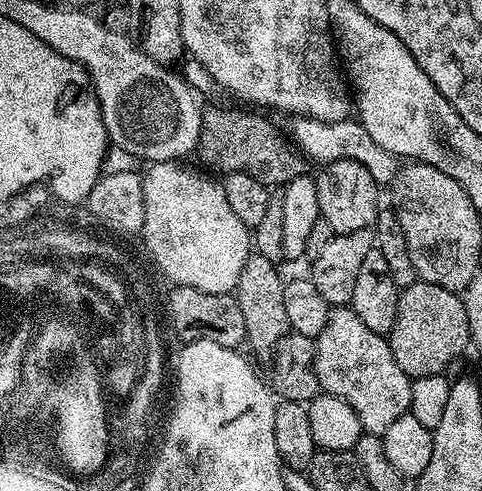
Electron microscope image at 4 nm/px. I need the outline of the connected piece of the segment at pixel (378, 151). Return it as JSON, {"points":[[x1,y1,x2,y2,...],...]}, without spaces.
{"points":[[295,117,291,122,294,123,290,126,291,135,289,134,289,137,298,153,311,163,325,164,345,158,354,160,364,164,364,168,368,168,368,172,372,174,372,180,376,180,379,184,393,183,400,173,399,159,389,154,384,148,380,148,380,144,376,144,376,140,372,140,372,136,368,136,362,123,357,120,321,122,311,118]]}

